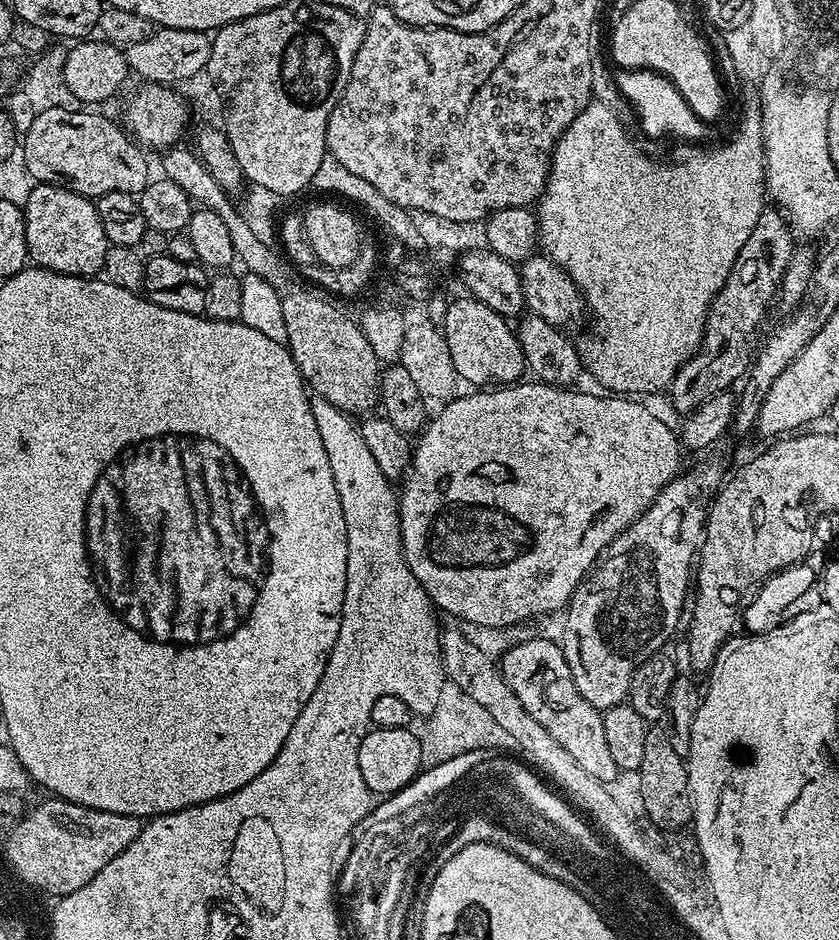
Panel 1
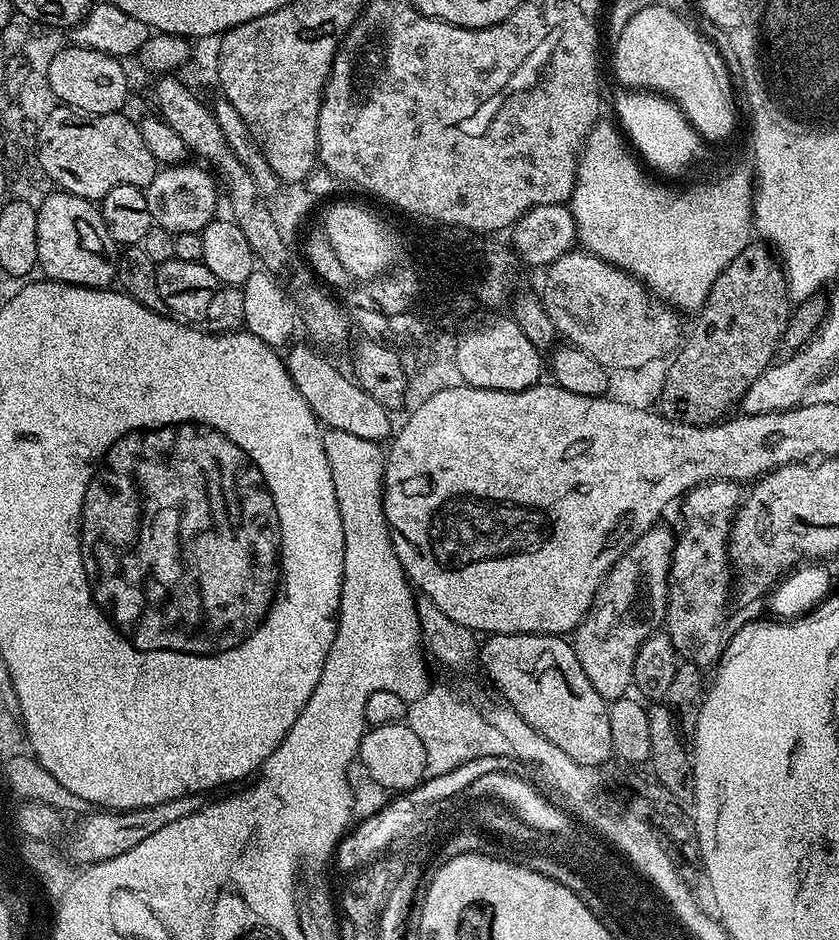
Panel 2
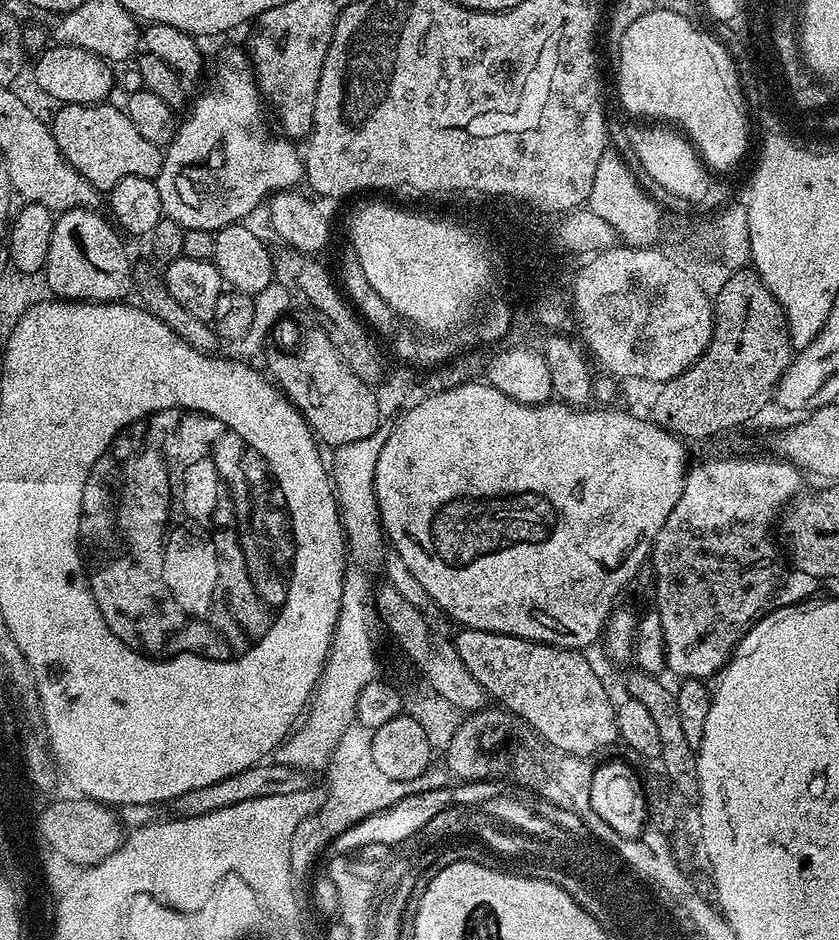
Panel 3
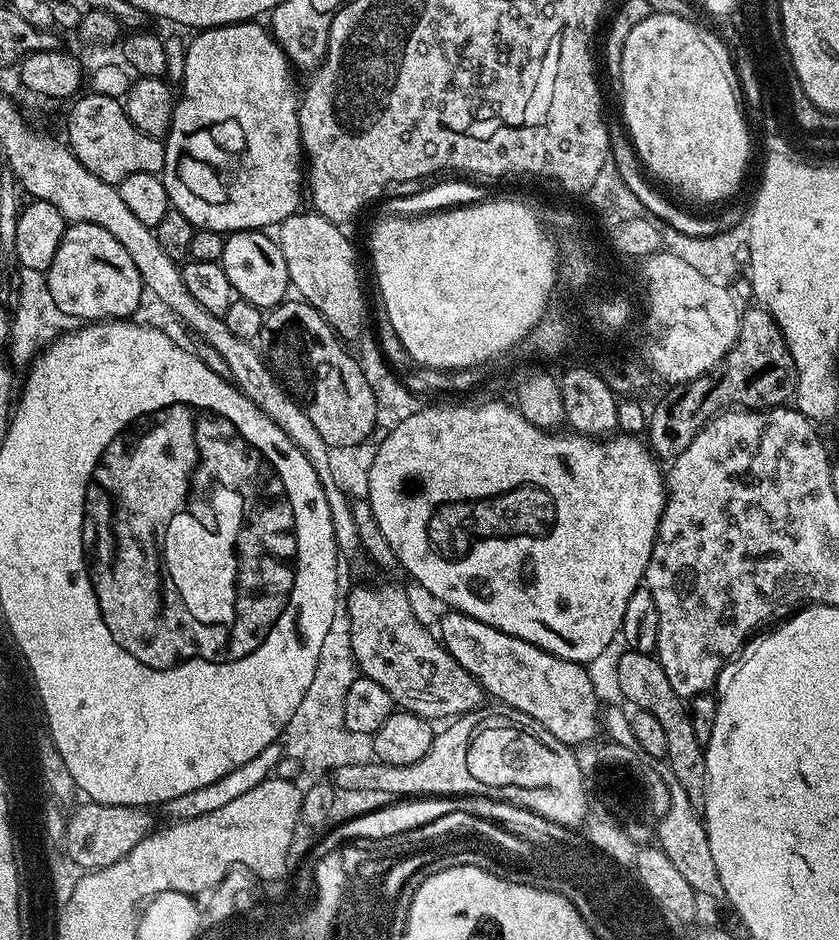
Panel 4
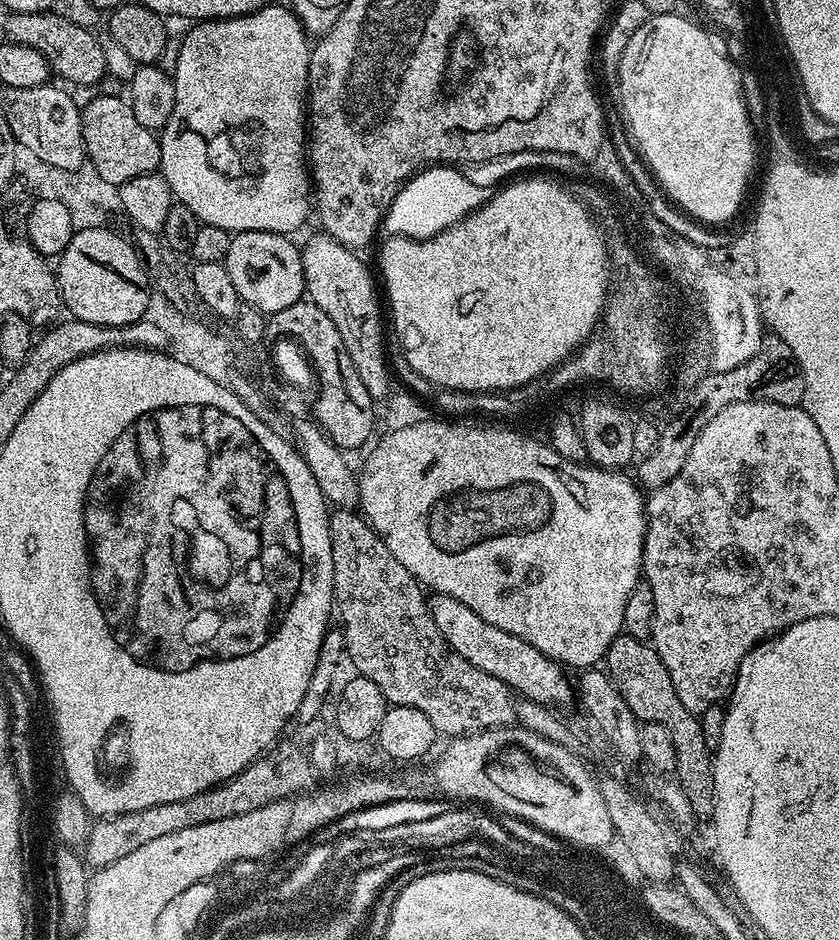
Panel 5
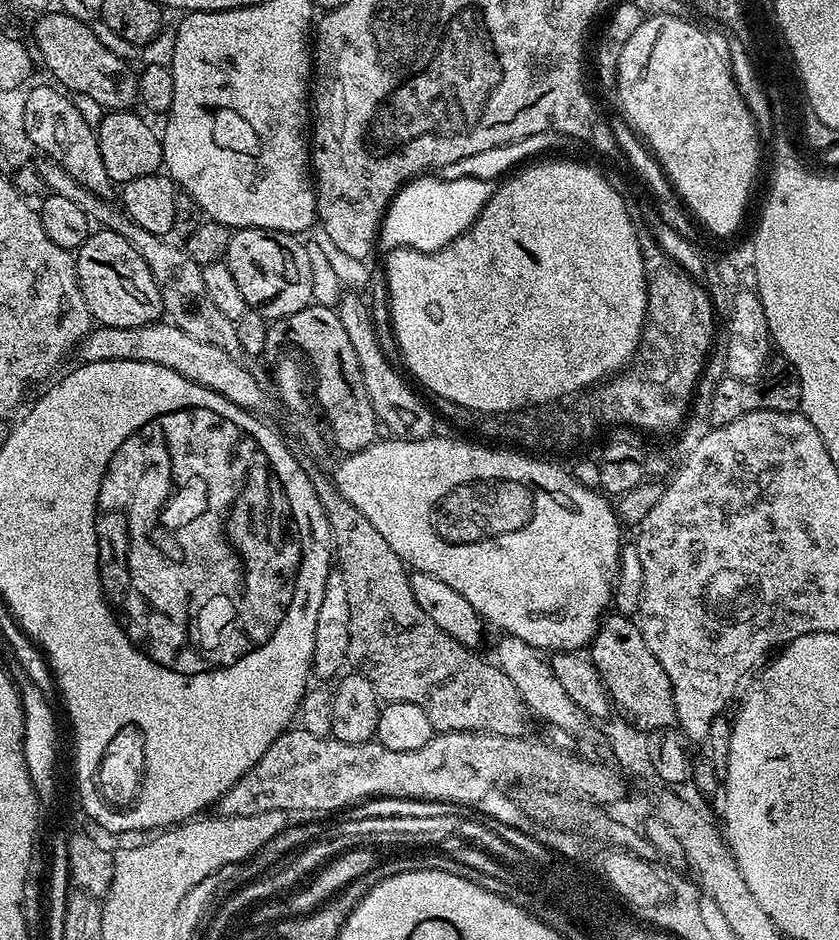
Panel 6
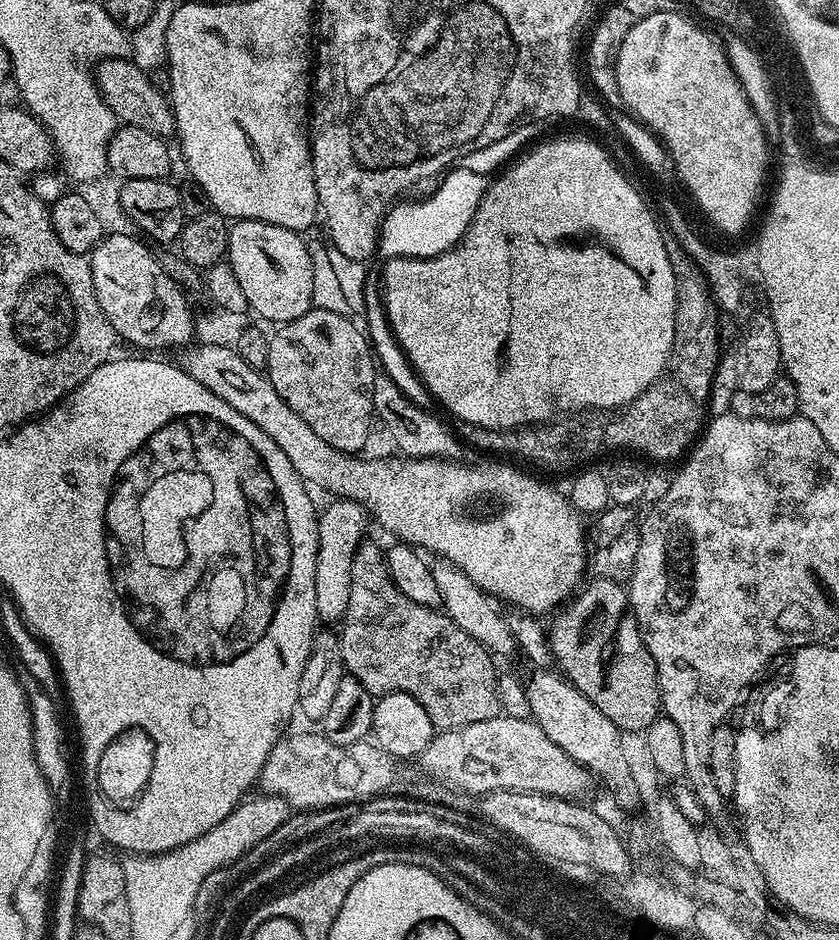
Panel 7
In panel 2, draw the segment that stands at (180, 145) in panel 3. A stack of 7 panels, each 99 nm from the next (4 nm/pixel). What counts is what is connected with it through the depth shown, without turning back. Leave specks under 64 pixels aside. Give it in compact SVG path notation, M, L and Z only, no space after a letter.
M183 162L164 166L159 169L147 186L148 205L152 215L152 223L164 227L170 233L198 232L206 227L217 215L216 212L216 184L218 180L207 167L199 163Z

